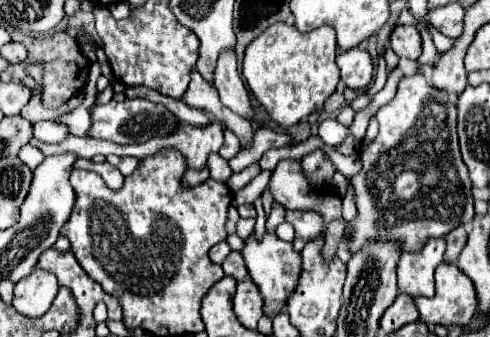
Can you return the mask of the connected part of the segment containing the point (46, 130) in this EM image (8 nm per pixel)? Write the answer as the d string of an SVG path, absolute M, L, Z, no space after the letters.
M37 122L33 124L33 138L43 142L61 142L67 136L67 128L55 122Z

